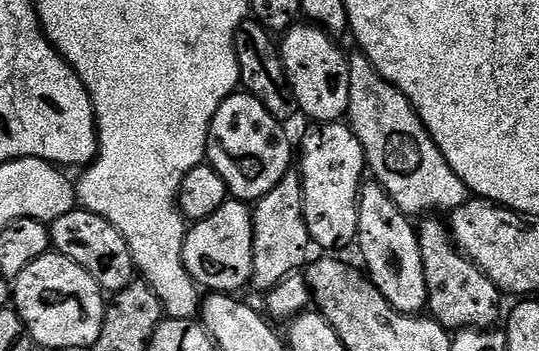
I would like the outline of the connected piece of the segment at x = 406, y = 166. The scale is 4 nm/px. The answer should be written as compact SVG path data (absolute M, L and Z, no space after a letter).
M362 52L348 59L350 68L350 104L346 115L347 125L358 136L364 149L366 166L374 173L375 181L398 204L403 214L427 215L429 212L451 212L466 204L470 191L456 173L446 164L440 149L428 134L416 110L396 86L391 86L374 68Z

